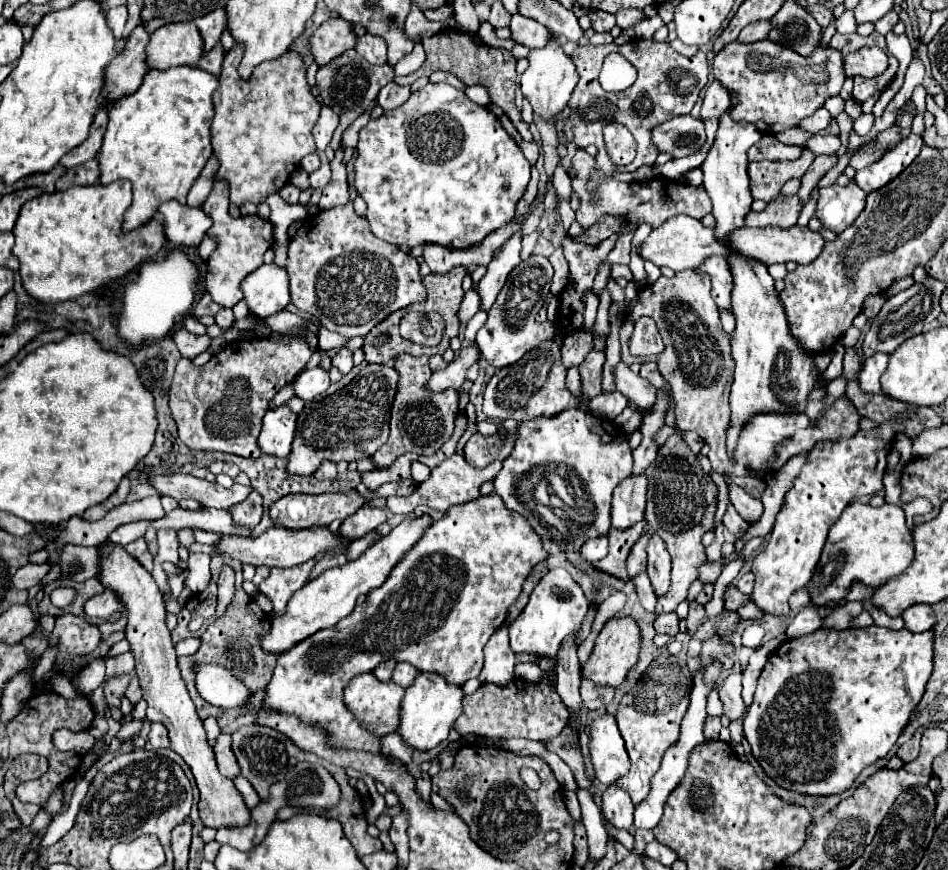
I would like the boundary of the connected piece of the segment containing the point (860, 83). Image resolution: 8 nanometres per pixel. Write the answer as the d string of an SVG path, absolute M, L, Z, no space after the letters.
M889 53L889 69L873 79L865 79L865 77L855 77L855 89L853 89L853 97L863 103L865 99L869 99L871 95L883 91L883 87L895 77L897 73L897 59Z

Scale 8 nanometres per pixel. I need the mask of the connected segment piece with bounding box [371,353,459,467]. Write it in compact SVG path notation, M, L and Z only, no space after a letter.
M401 353L393 357L393 367L399 373L399 385L391 407L391 435L389 441L377 449L377 453L371 457L377 465L389 467L399 455L405 453L417 453L417 455L433 455L441 449L445 441L453 435L455 429L455 417L459 411L459 395L455 389L449 389L445 393L425 393L421 385L431 377L431 369L427 363L427 357L413 357L407 353Z

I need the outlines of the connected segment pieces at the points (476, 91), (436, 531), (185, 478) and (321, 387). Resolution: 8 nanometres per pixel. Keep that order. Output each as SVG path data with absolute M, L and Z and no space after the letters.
M483 85L479 87L467 87L465 89L465 95L473 101L473 103L477 103L477 105L489 105L491 103L491 99L489 99L489 93L487 93L487 89L483 89Z
M495 493L453 505L453 509L433 523L413 549L401 557L387 581L367 593L367 601L363 605L357 605L349 617L329 629L317 631L277 659L273 679L267 685L265 705L281 713L293 713L295 717L301 717L301 721L317 723L329 729L329 737L345 741L345 745L379 753L379 737L365 733L343 705L343 689L349 679L361 673L371 673L371 669L383 659L407 661L421 673L437 673L445 677L451 685L463 685L477 677L483 665L485 643L495 629L505 623L507 609L517 601L529 571L537 563L547 561L547 557L549 553L543 549L541 537L535 529L525 521L525 517L509 511L503 499Z
M171 473L171 475L155 475L149 483L157 489L159 495L167 495L173 499L195 499L205 508L225 509L237 505L247 499L251 487L233 485L231 488L221 487L217 483L209 483L205 479L197 479L187 473Z
M321 367L307 369L301 375L297 375L291 381L291 385L293 385L295 397L299 397L303 401L311 401L317 395L321 395L321 393L327 391L327 387L329 387L329 373L323 371Z

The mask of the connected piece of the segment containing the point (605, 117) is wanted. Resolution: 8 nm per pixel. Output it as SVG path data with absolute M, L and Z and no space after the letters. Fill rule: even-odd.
M633 39L625 45L615 45L615 43L599 45L599 47L577 45L575 51L571 53L571 59L577 65L581 79L569 99L569 107L573 113L569 115L564 126L564 133L567 141L574 143L577 147L587 147L589 143L597 145L599 149L597 169L603 171L605 175L613 175L615 171L637 171L641 165L653 165L659 155L659 149L651 141L651 131L657 125L677 115L691 113L693 105L699 99L699 91L707 85L707 73L709 73L709 65L707 65L703 51L697 51L693 57L683 57L677 51L673 51L669 43L657 43L657 41L647 41L647 39ZM609 53L621 53L637 69L635 85L631 85L629 89L621 93L605 93L597 81L603 59ZM609 121L623 123L637 139L637 157L633 159L633 163L617 167L609 159L605 151L605 143L603 143L603 127Z

